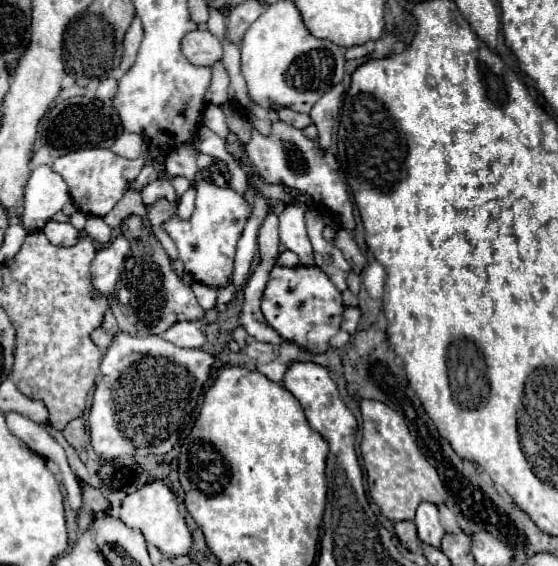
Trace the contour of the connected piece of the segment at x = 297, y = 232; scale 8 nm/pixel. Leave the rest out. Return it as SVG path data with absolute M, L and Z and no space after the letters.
M292 203L284 207L284 213L280 213L280 241L286 249L300 255L300 265L314 265L312 245L304 225L304 209Z

